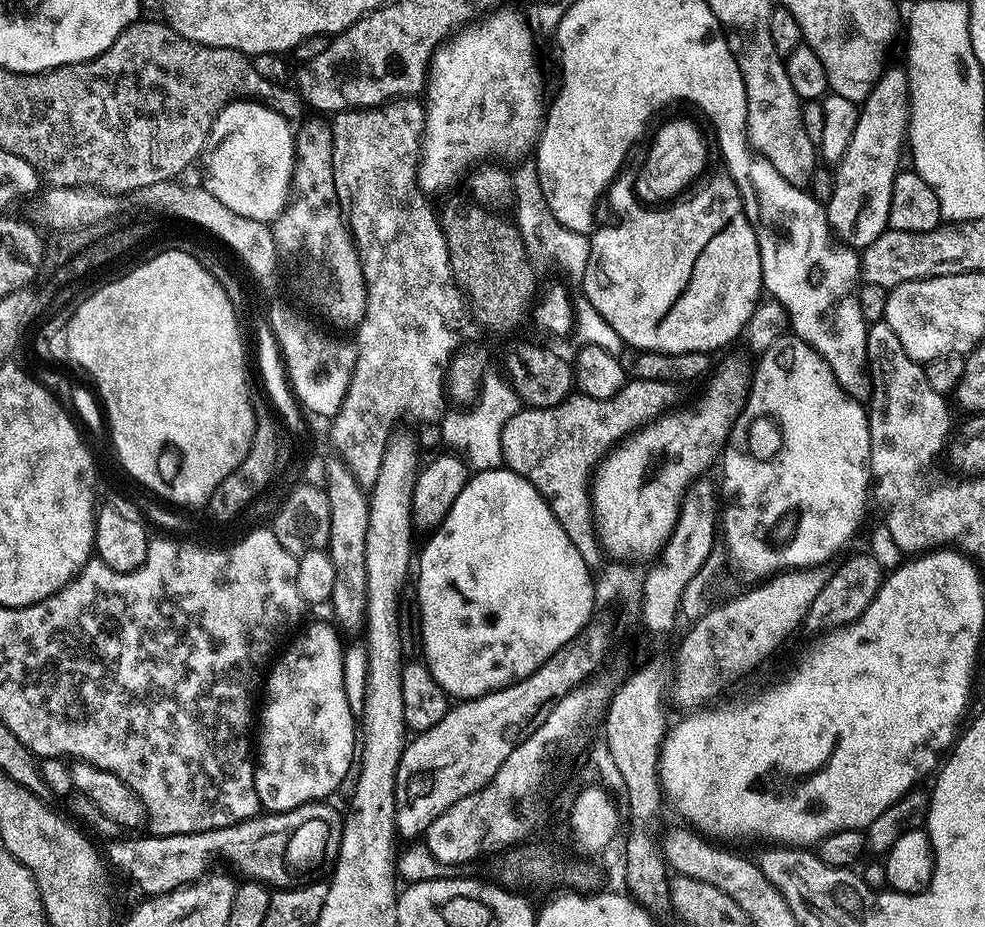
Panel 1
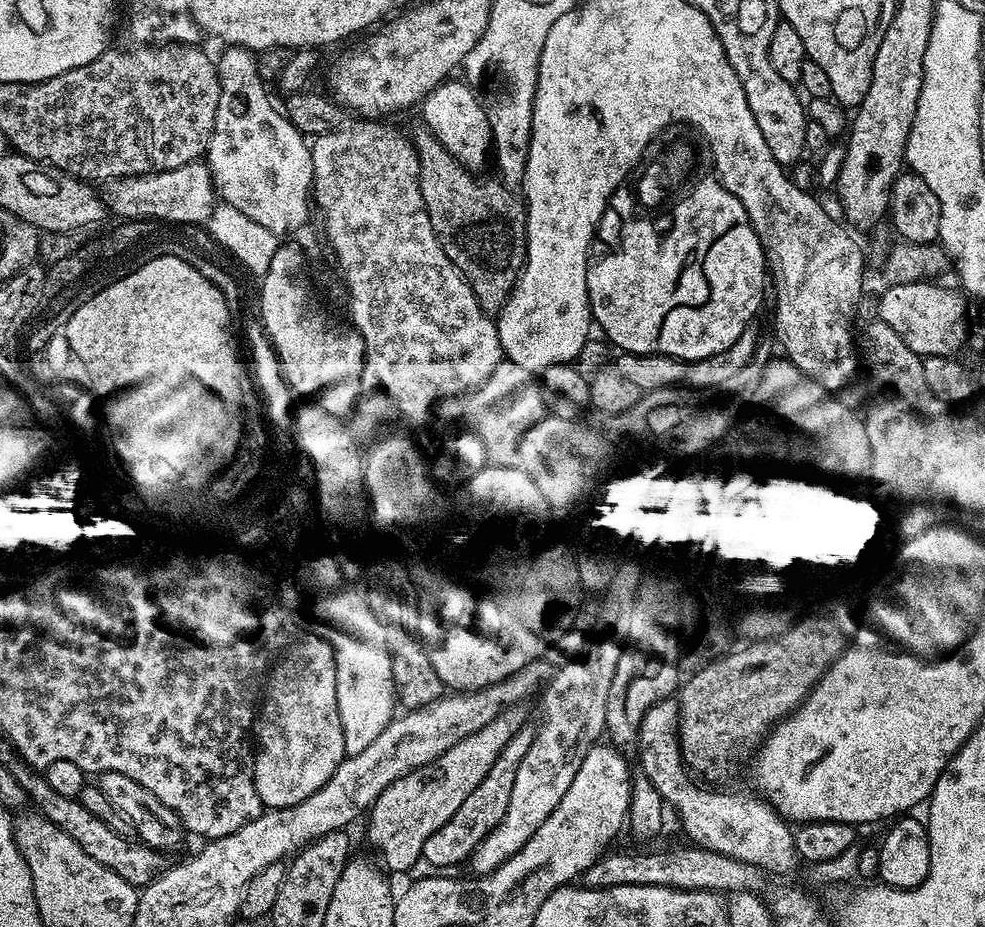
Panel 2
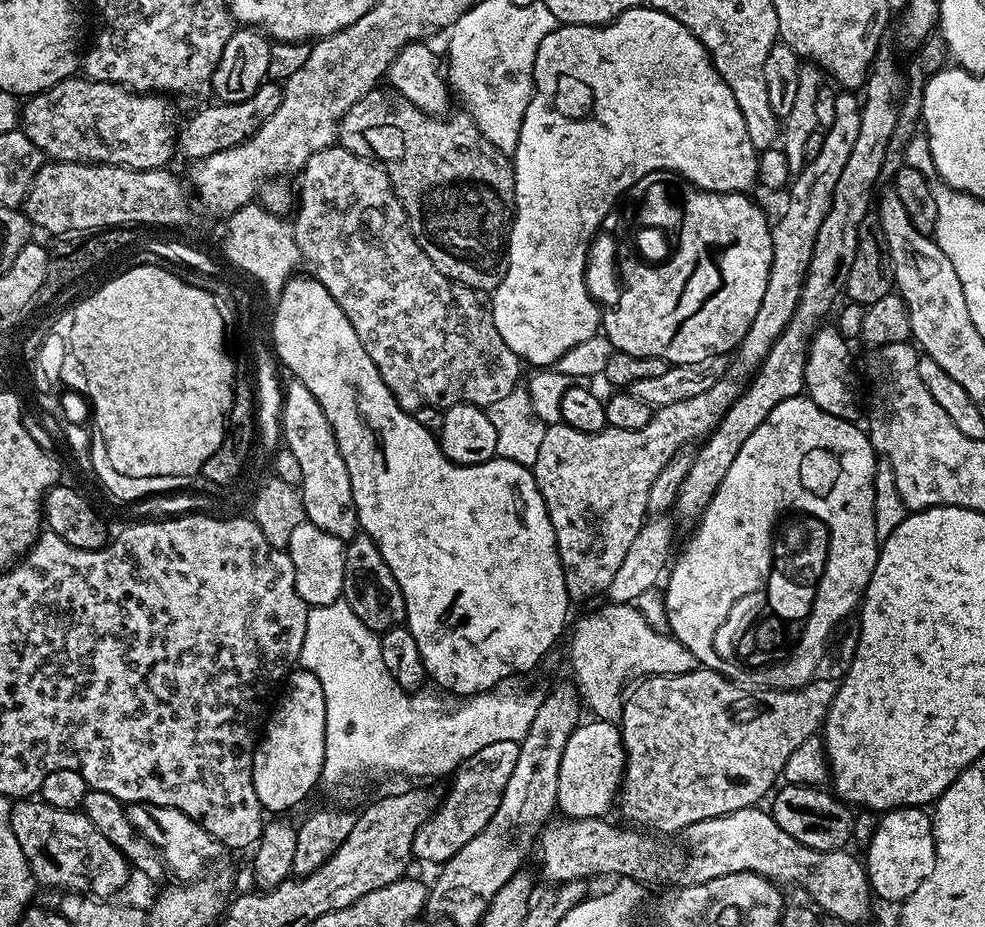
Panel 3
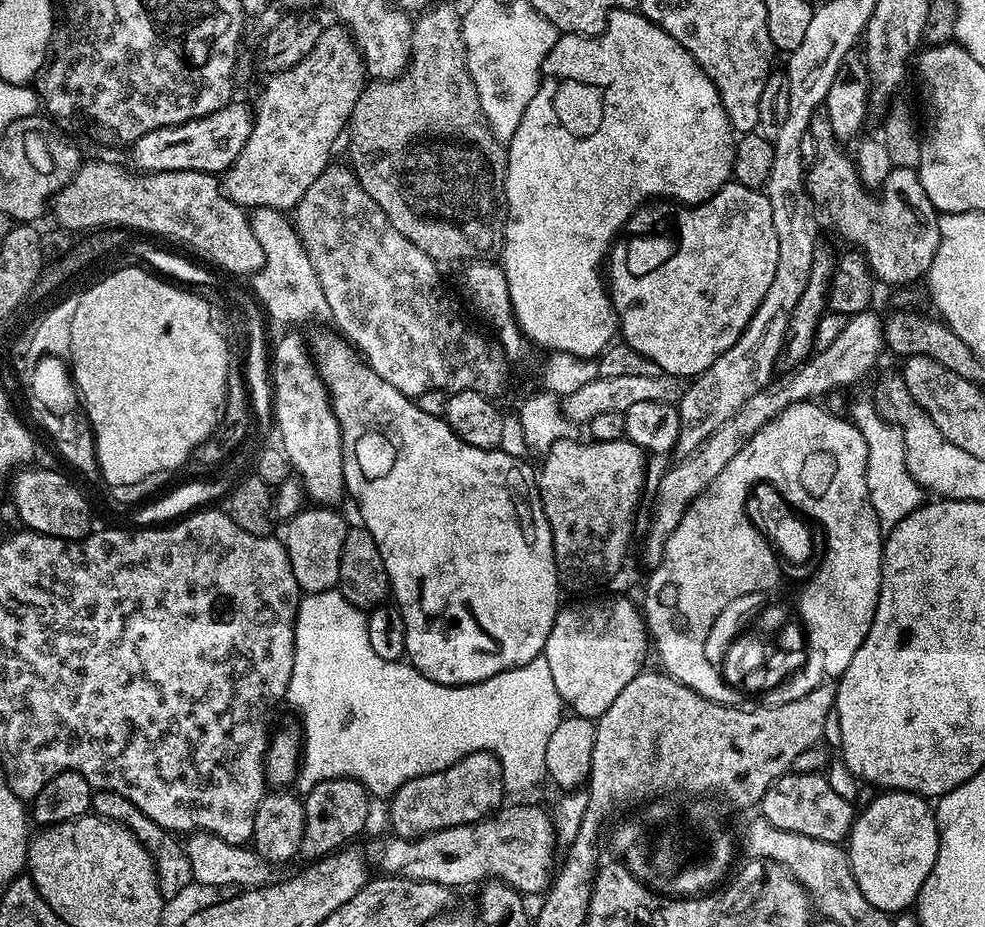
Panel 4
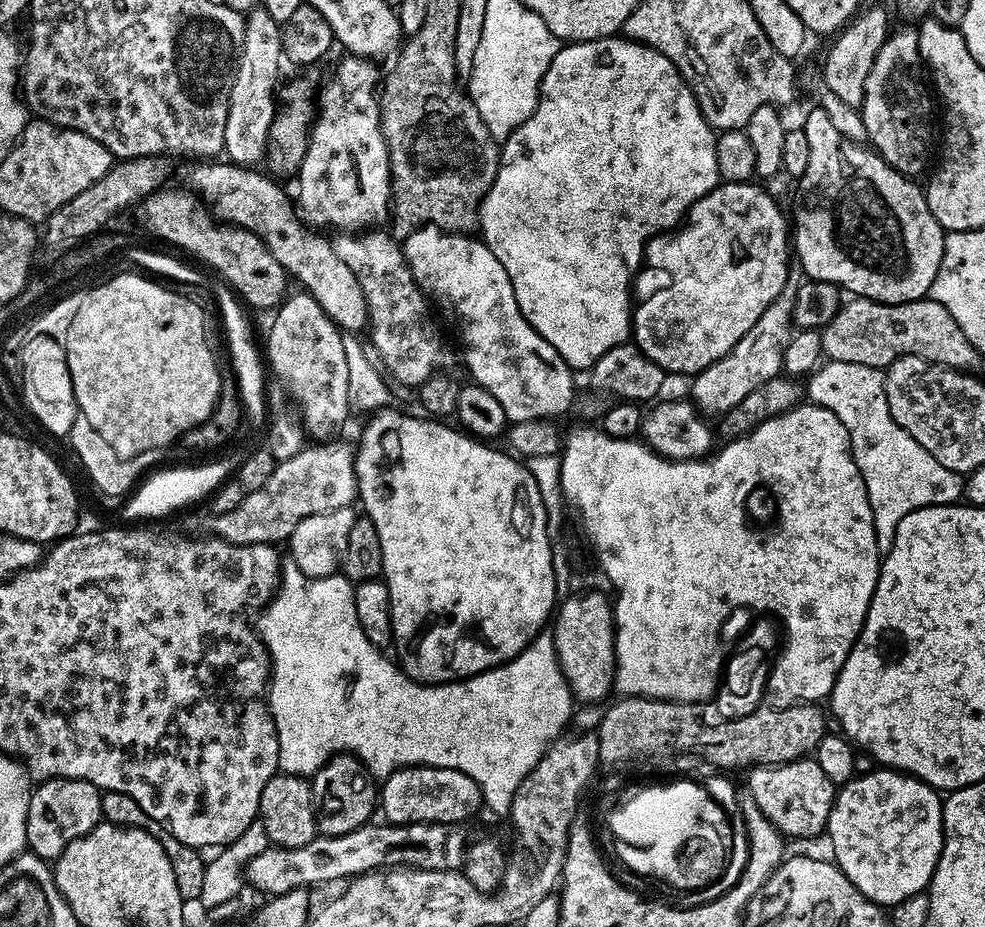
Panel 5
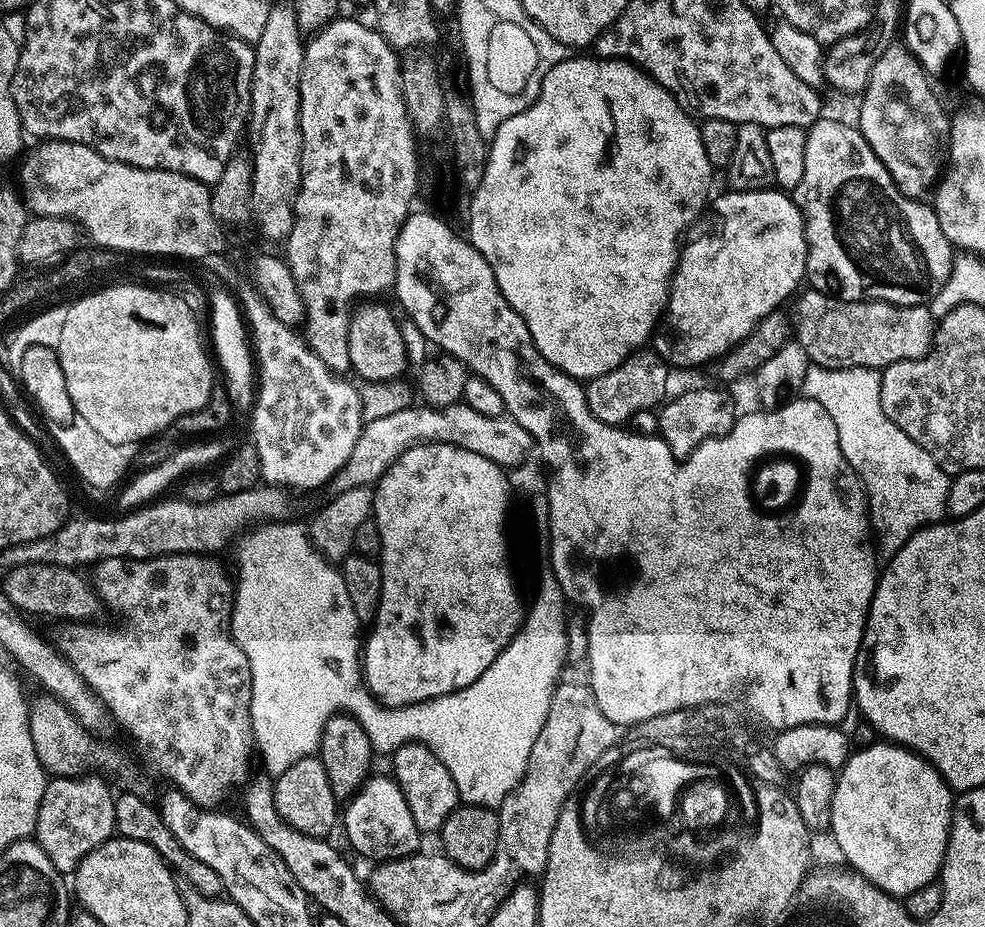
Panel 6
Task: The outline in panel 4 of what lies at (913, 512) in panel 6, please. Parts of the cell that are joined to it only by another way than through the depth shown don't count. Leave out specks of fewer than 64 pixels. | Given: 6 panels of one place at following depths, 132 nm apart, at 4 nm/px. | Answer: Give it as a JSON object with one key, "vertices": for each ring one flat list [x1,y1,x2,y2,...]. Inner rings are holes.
{"vertices":[[871,399,856,400,850,413,852,425,866,438,866,486,870,494,870,502,874,506,874,514,880,523,881,533,887,534,898,526,910,513,918,512,925,503,926,493,923,488,910,478,910,470,906,470,906,450,904,449,904,433,895,424,889,424,881,416]]}

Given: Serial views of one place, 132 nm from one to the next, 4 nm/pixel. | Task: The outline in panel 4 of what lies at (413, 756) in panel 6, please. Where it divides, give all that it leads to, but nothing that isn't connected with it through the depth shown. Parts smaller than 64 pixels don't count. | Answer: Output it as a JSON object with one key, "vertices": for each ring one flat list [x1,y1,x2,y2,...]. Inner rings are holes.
{"vertices":[[475,752,462,758,444,772,419,776,401,786,390,797,389,804,392,805,388,808,388,816,392,819,391,831,407,840,417,840,419,836,425,836,438,830,446,830,450,826,473,824,481,820,483,816,492,815,497,808,501,807,505,803,504,796,506,797,506,789,500,760,492,752]]}

